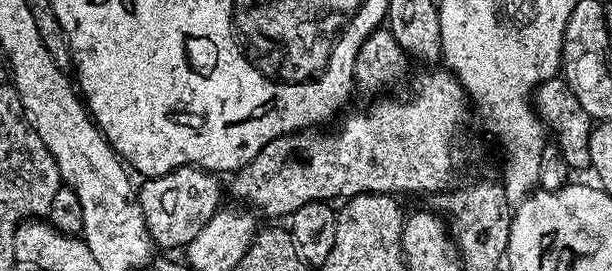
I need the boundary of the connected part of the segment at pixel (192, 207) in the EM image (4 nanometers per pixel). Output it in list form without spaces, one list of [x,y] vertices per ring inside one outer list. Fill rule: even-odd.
[[[185,165],[168,171],[159,177],[143,180],[136,189],[138,206],[144,215],[146,229],[150,232],[151,242],[162,249],[181,250],[216,215],[223,204],[224,185],[217,181],[215,174],[196,165]],[[222,201],[222,202],[221,202]]]

